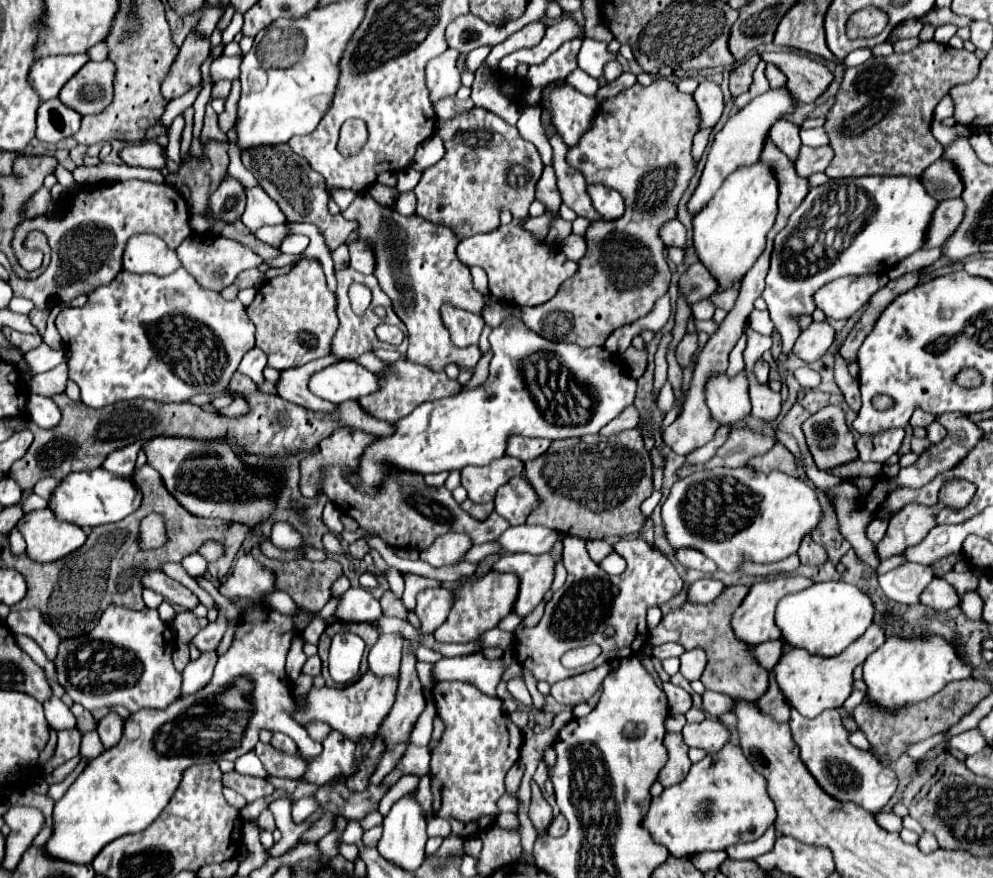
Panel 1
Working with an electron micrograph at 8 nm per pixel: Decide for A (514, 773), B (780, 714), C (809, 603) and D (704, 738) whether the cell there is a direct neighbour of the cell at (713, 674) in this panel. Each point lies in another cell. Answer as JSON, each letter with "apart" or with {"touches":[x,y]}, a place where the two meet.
{"A":"apart","B":{"touches":[767,686]},"C":"apart","D":"apart"}

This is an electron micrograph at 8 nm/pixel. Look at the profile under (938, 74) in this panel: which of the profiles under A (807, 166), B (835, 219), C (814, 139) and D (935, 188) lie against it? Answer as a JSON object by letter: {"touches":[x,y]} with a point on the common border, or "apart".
{"A":{"touches":[832,157]},"B":{"touches":[874,175]},"C":{"touches":[827,135]},"D":{"touches":[930,164]}}

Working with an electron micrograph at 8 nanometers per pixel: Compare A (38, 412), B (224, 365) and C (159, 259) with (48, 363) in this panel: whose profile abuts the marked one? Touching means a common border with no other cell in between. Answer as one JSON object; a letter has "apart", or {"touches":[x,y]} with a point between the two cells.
{"A":"apart","B":{"touches":[69,353]},"C":"apart"}

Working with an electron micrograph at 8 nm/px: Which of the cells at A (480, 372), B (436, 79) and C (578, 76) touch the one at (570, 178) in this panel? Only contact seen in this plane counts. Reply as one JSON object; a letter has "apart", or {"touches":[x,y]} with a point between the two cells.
{"A":"apart","B":"apart","C":"apart"}

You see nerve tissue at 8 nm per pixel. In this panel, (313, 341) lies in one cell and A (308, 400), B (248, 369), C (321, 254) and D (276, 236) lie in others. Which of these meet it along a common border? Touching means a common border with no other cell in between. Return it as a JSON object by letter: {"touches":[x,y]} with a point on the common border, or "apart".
{"A":{"touches":[305,363]},"B":{"touches":[264,352]},"C":{"touches":[324,274]},"D":"apart"}

